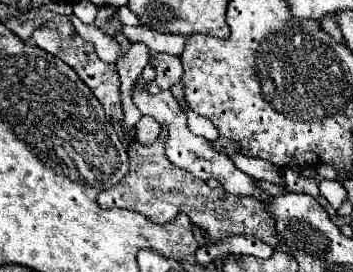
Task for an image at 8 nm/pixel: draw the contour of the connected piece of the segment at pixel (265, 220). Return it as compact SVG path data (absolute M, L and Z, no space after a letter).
M161 127L161 133L155 143L151 145L143 145L137 141L129 143L131 171L115 187L99 193L97 203L101 207L133 209L157 223L171 221L175 215L185 213L191 219L191 223L203 229L203 235L211 245L221 243L231 235L253 235L269 243L271 247L277 245L279 239L275 229L275 217L267 211L263 201L255 197L237 197L227 193L225 189L209 189L205 181L193 177L189 171L173 165L167 159L165 139L167 139L167 129Z

